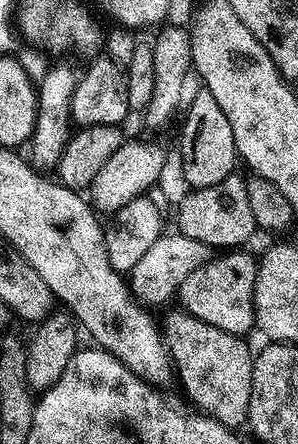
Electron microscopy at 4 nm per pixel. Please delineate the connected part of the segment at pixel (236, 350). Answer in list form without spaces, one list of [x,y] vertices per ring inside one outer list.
[[[185,312],[170,314],[160,329],[166,340],[166,348],[170,352],[170,361],[176,371],[176,378],[182,381],[182,390],[199,406],[201,413],[208,418],[215,418],[220,424],[231,428],[245,427],[248,422],[248,404],[252,400],[252,364],[254,354],[246,343],[245,337],[229,334],[220,328],[212,328],[212,324],[204,324],[204,320],[196,320],[196,316]]]

